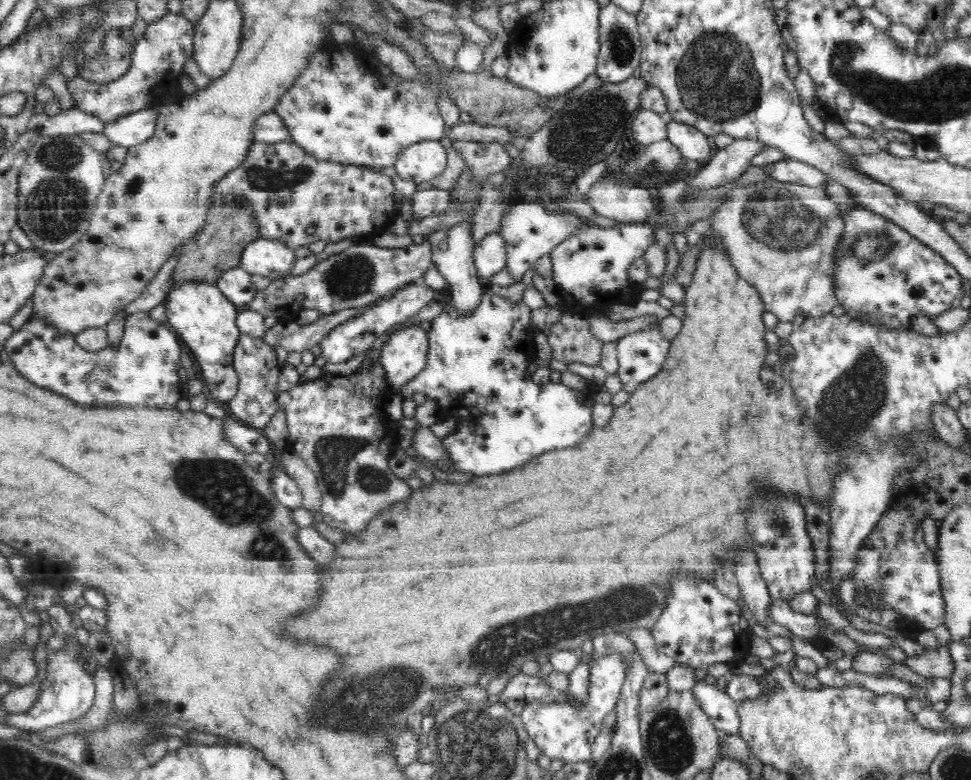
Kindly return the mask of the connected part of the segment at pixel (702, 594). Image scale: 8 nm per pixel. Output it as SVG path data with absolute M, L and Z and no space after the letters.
M684 576L670 584L670 596L666 608L653 624L652 636L660 652L671 656L676 663L690 667L707 668L710 664L732 660L742 638L732 626L738 624L741 608L737 600L722 594L714 583L702 578Z

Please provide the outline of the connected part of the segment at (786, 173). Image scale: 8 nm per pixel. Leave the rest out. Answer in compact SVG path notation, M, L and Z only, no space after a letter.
M785 159L768 164L766 171L770 173L771 180L778 182L799 183L811 187L824 187L827 174L815 166L796 159Z

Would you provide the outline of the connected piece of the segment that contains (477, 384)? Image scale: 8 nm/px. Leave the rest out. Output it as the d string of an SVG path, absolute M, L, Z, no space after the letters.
M496 295L494 298L482 298L478 304L476 310L472 310L470 314L461 314L456 310L452 304L446 304L443 306L441 314L436 316L431 321L431 329L428 331L428 344L429 351L427 356L427 363L424 370L418 373L414 380L408 382L402 390L400 390L401 396L411 396L415 392L423 392L426 398L434 401L434 404L438 405L439 412L446 416L446 419L452 418L457 424L457 430L450 432L442 439L443 448L446 449L448 458L451 458L452 466L448 468L447 473L449 475L455 475L455 473L472 472L476 476L486 476L486 474L498 474L498 472L506 472L506 470L514 470L514 468L520 468L524 466L526 462L530 462L534 456L538 456L538 452L546 452L546 450L554 450L554 448L570 448L570 446L576 446L578 442L582 442L582 438L586 438L586 434L590 434L592 430L592 398L588 394L588 390L582 389L581 392L578 389L570 388L561 383L555 384L551 380L546 383L546 394L544 394L544 388L540 388L540 385L536 386L531 376L526 376L526 366L528 366L528 356L522 352L520 348L520 334L524 330L530 330L531 326L531 308L524 304L518 306L518 304L512 304L508 300L502 300L502 297Z

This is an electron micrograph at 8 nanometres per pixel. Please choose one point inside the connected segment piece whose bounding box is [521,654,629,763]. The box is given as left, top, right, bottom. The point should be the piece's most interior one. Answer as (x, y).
(566, 731)

